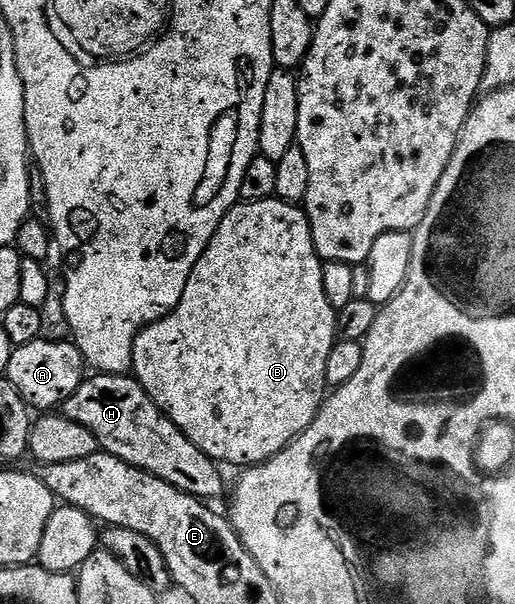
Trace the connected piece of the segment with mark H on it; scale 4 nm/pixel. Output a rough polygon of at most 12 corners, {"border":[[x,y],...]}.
{"border":[[102,372],[63,416],[103,452],[201,499],[221,466],[146,395]]}

